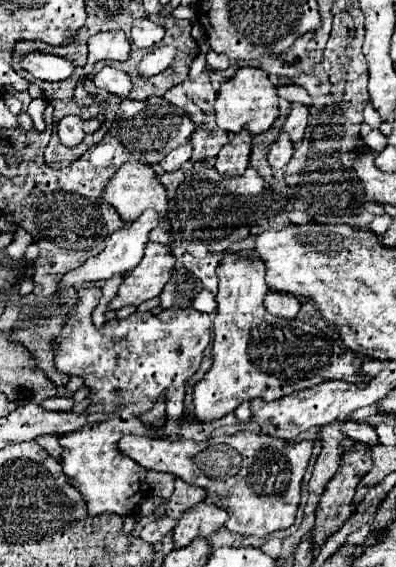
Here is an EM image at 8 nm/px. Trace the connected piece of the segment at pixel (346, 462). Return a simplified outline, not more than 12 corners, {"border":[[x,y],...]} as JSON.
{"border":[[369,448],[343,454],[327,484],[313,534],[313,550],[351,516],[355,486],[373,466]]}

